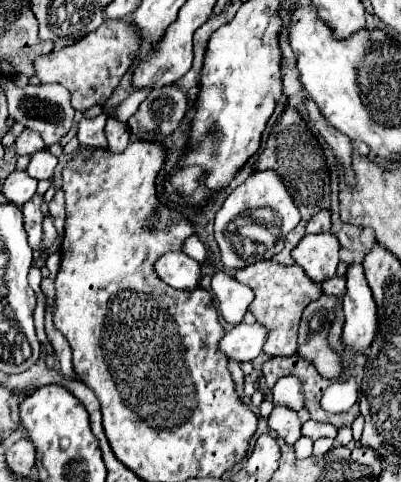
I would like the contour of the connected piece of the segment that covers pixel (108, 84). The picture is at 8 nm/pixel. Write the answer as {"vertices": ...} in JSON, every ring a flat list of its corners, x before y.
{"vertices":[[105,19,97,31,85,35,81,41,37,57,35,75,41,79,41,83,65,85,71,93,73,109,85,111,93,105,103,105,113,95,121,77,133,63,139,45,141,33,135,23,127,23,125,19]]}

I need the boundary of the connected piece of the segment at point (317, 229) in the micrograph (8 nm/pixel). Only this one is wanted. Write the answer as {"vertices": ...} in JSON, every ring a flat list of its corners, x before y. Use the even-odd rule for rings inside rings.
{"vertices":[[323,209,319,211,309,223,307,223,307,233,325,233,331,229,331,211]]}

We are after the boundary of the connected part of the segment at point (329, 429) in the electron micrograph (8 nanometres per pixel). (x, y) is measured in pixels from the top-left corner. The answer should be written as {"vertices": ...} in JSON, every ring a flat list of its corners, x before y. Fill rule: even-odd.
{"vertices":[[307,421,303,423,303,435,311,437,313,441,321,439,321,437,337,437,337,429,333,425,325,425,325,423,315,423,315,421]]}

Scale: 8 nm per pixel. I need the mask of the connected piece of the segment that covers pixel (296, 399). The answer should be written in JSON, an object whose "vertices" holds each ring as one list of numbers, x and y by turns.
{"vertices":[[281,377,273,387,273,405,285,405,293,411,303,407,303,387,297,377]]}

